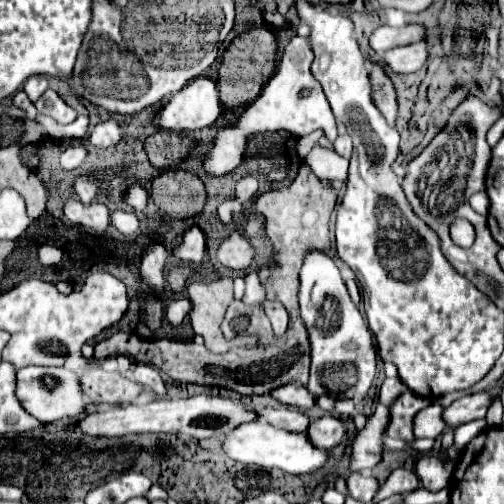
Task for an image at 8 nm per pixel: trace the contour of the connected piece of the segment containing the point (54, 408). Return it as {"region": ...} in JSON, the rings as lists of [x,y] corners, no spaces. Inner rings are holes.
{"region":[[[27,366],[17,370],[17,388],[15,396],[39,422],[57,422],[57,420],[69,420],[77,418],[83,412],[83,394],[81,386],[77,382],[77,376],[65,368],[39,368],[39,366]]]}

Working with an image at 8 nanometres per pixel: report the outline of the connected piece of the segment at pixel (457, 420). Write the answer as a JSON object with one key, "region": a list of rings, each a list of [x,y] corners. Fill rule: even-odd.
{"region":[[[479,392],[479,394],[471,394],[471,396],[463,396],[459,400],[455,400],[451,406],[447,406],[443,410],[443,420],[447,428],[457,428],[465,422],[483,418],[487,408],[491,404],[491,396],[487,392]]]}

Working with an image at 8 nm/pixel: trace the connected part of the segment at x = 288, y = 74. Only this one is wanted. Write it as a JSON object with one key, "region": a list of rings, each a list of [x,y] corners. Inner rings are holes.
{"region":[[[293,36],[277,62],[275,74],[267,80],[261,94],[253,102],[249,102],[241,108],[239,118],[235,118],[233,122],[229,122],[225,128],[221,128],[215,134],[207,154],[203,158],[203,168],[209,176],[225,176],[225,174],[233,172],[237,166],[241,166],[247,156],[249,138],[253,134],[285,130],[293,136],[305,136],[305,134],[321,128],[326,136],[331,138],[331,142],[335,141],[338,136],[335,118],[333,118],[331,106],[323,94],[319,80],[315,80],[311,74],[311,62],[313,62],[313,52],[309,48],[309,40]]]}

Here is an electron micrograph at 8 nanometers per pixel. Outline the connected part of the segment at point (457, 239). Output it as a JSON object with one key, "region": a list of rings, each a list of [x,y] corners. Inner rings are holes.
{"region":[[[457,218],[461,220],[461,227],[456,222],[456,219],[451,223],[450,236],[458,246],[465,246],[465,240],[469,242],[475,242],[475,226],[469,222],[469,220],[463,220],[463,218]]]}

